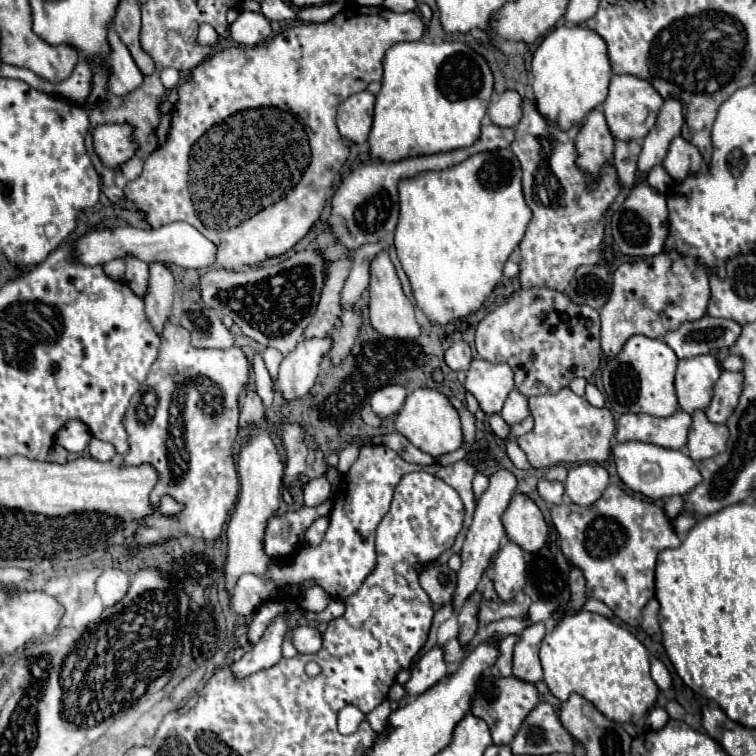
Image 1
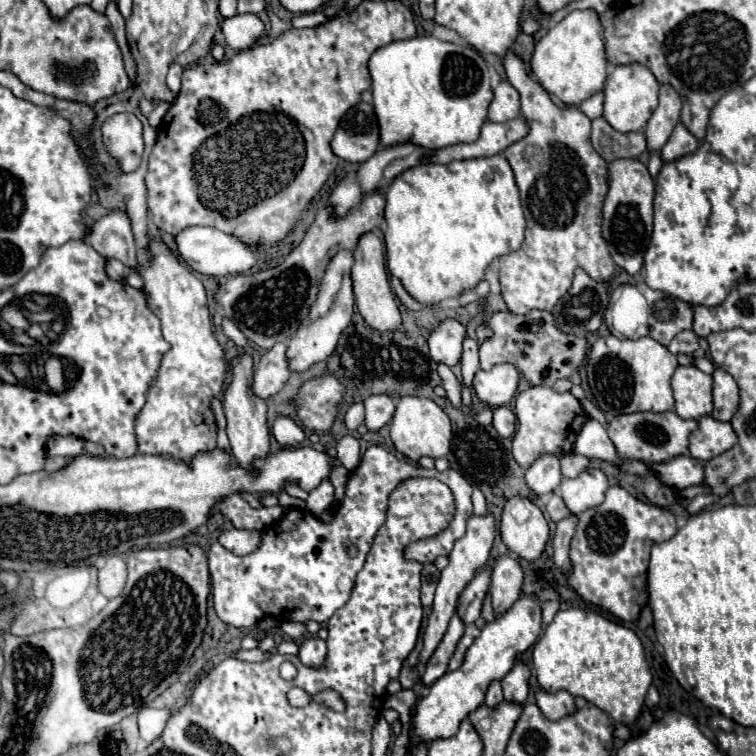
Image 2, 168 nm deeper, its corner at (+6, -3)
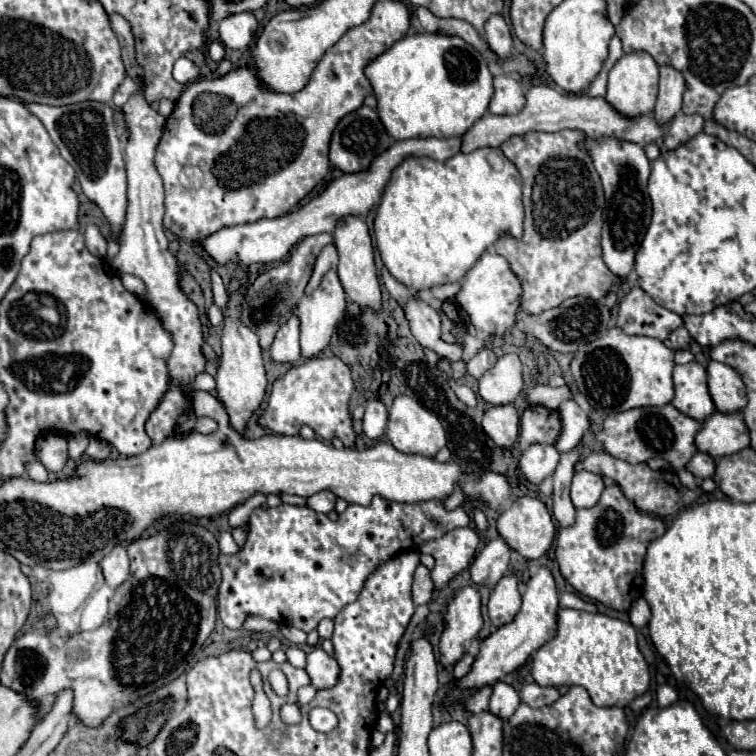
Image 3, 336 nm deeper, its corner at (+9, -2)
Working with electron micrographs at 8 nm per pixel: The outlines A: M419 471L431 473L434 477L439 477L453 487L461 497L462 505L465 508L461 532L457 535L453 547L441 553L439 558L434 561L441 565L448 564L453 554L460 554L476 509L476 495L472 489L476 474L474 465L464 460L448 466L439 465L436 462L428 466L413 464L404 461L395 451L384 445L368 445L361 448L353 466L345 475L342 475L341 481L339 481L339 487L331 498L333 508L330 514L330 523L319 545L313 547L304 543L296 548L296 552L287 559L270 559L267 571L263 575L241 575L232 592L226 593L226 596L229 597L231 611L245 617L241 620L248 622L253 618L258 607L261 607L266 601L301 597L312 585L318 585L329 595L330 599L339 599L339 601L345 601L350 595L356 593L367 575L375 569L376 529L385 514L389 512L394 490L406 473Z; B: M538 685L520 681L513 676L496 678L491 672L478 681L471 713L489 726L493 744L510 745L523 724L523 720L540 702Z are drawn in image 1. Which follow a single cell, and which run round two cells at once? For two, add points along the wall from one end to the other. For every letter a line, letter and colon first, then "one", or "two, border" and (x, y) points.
A: one
B: one

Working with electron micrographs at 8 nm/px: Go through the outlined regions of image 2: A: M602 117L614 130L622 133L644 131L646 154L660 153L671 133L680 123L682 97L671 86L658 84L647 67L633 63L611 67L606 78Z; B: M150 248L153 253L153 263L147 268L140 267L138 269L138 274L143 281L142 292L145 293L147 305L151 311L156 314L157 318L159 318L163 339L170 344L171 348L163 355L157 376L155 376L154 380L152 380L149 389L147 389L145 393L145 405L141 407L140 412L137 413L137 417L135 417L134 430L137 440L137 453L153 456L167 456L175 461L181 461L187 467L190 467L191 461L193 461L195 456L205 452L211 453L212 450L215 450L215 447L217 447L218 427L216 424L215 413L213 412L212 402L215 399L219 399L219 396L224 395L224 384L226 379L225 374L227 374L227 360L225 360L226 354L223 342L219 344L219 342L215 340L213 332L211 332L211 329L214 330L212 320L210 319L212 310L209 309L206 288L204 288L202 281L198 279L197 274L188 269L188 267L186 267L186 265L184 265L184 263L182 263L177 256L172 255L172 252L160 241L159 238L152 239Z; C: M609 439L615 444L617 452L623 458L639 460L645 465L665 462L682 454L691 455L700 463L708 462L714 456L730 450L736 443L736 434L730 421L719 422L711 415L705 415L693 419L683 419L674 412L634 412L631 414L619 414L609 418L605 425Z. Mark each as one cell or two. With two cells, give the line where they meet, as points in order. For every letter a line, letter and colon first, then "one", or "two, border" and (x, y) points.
A: two, border (660, 85), (657, 103), (644, 125), (644, 130)
B: one
C: two, border (696, 420), (697, 426), (688, 436), (688, 454)

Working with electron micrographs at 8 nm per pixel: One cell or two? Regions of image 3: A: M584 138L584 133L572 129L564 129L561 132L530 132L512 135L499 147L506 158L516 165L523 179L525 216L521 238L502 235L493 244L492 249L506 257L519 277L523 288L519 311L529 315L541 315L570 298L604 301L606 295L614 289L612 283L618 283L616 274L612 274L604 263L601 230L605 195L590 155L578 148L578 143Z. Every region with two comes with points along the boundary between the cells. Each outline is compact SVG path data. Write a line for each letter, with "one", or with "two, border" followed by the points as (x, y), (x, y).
A: one

